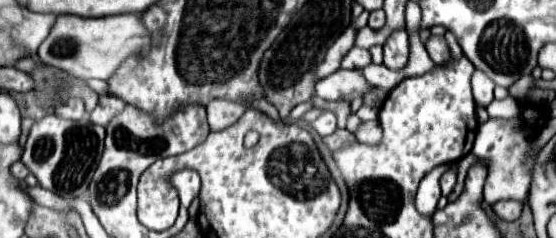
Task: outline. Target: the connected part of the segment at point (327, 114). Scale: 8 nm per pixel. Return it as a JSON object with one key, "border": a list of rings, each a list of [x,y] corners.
{"border":[[[324,111],[322,117],[312,123],[312,129],[318,135],[332,135],[336,131],[336,117],[334,117],[334,113],[332,111]]]}

